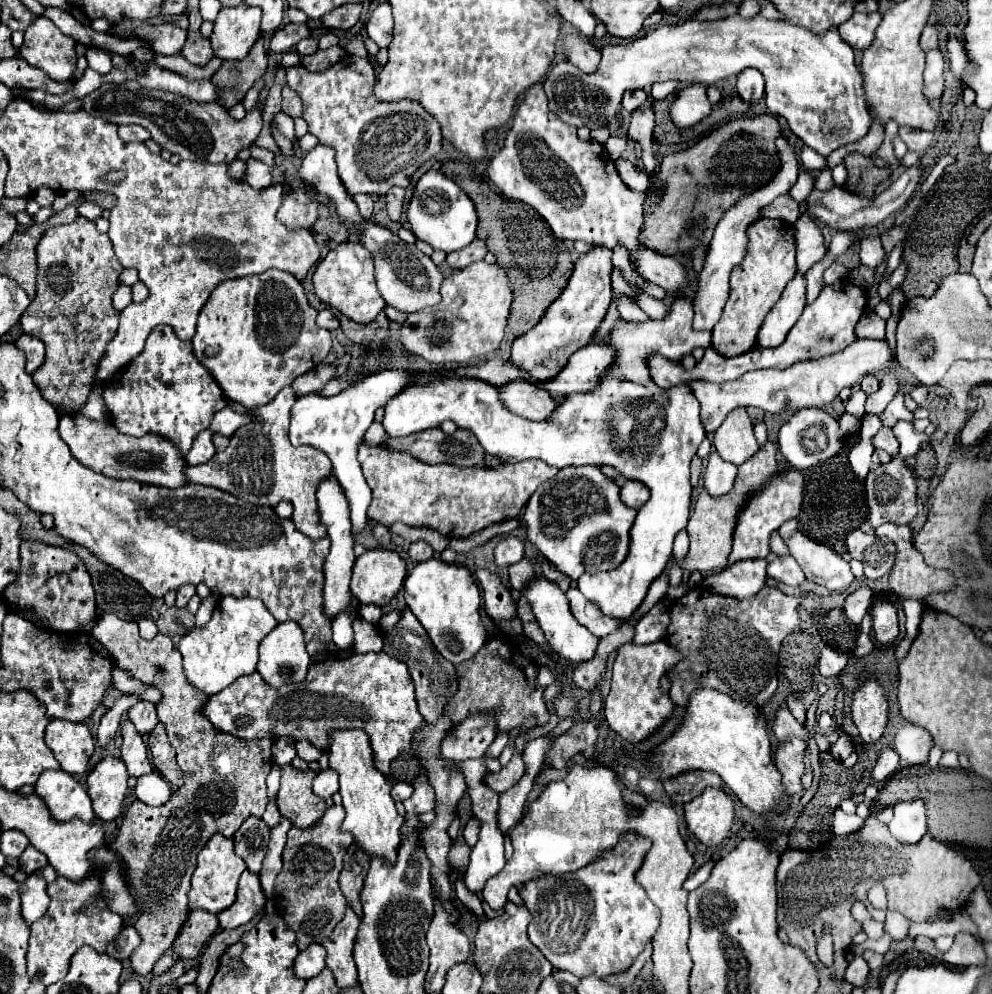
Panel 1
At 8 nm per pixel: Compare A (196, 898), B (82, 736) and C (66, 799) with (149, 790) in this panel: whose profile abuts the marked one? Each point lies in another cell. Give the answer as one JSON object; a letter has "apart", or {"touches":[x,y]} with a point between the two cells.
{"A":"apart","B":"apart","C":"apart"}

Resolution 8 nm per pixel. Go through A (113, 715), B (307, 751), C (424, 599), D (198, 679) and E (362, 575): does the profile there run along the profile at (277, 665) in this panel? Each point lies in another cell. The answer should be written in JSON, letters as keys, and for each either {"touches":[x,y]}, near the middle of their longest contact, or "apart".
{"A":"apart","B":"apart","C":"apart","D":{"touches":[260,643]},"E":"apart"}

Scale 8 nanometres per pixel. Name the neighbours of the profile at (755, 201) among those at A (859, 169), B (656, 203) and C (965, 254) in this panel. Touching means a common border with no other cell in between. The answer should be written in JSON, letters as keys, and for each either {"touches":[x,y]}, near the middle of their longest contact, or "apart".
{"A":"apart","B":{"touches":[751,192]},"C":"apart"}

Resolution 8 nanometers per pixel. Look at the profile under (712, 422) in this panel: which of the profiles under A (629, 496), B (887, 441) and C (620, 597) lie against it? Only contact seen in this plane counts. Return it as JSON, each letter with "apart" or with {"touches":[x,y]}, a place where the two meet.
{"A":"apart","B":"apart","C":{"touches":[699,407]}}

